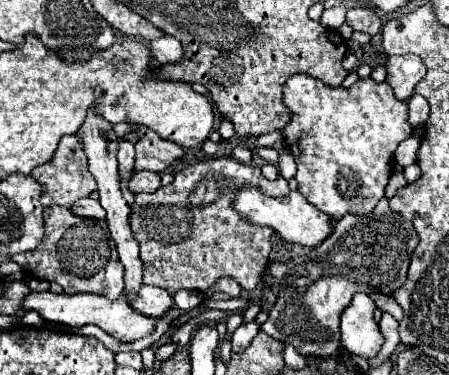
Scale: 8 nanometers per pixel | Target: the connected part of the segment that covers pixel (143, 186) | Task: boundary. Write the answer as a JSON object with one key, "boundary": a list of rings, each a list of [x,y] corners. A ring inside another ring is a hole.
{"boundary":[[[138,171],[132,175],[132,179],[128,181],[128,189],[138,195],[138,193],[152,193],[160,187],[160,175],[152,173],[152,171]]]}

